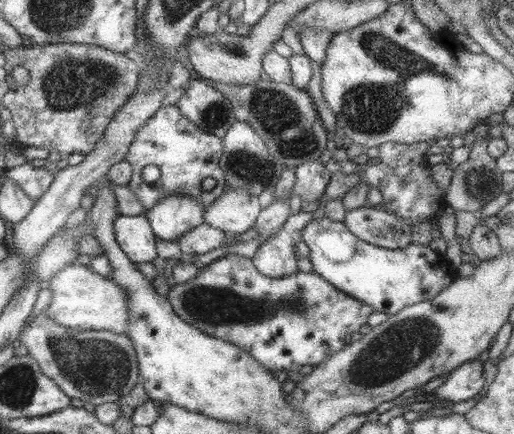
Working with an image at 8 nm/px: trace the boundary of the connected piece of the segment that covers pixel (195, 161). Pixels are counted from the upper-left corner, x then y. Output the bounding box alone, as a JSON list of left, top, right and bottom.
[125,105,226,211]

